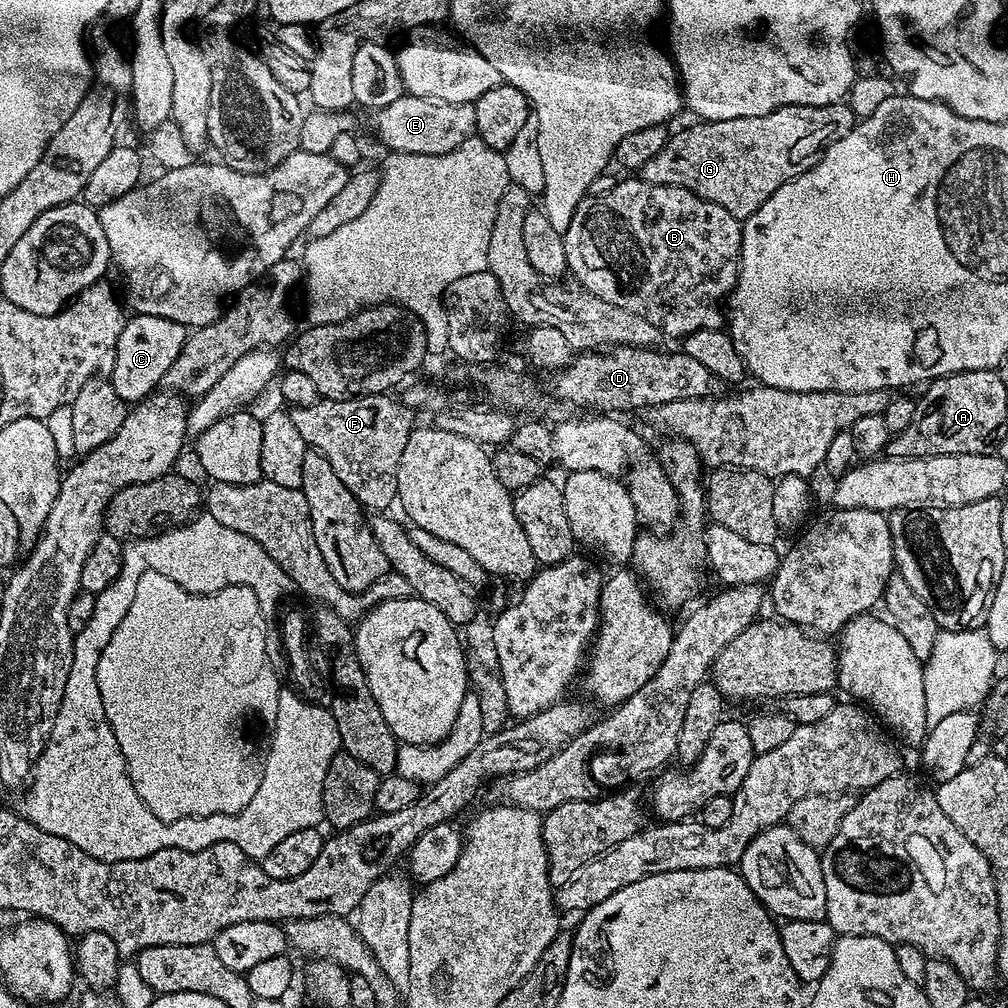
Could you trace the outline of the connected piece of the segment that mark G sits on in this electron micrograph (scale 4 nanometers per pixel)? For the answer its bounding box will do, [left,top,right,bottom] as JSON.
[639,103,858,222]

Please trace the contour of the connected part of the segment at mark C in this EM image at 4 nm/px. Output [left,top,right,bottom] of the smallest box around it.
[110,326,186,406]

